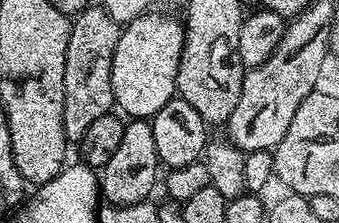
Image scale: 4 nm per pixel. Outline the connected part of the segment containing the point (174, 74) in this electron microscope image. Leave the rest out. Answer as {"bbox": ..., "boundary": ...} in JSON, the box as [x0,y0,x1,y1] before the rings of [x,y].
{"bbox":[112,16,185,119],"boundary":[[[140,16],[127,24],[120,32],[118,49],[114,49],[112,88],[115,106],[121,107],[119,110],[132,119],[148,119],[156,115],[158,109],[176,95],[185,24],[172,17],[158,16]]]}

